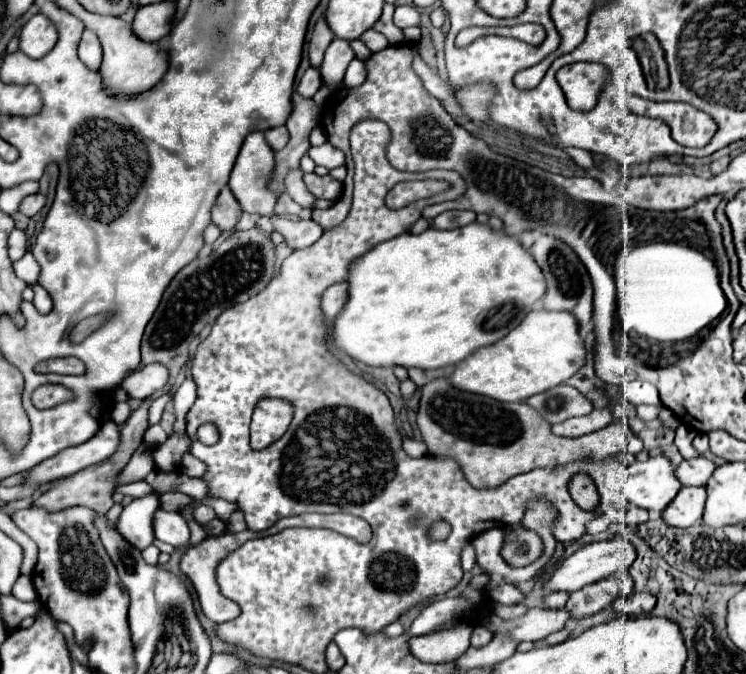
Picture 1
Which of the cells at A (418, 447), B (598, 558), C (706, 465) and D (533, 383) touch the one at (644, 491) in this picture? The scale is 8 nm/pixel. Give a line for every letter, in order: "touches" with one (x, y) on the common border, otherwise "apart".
A: apart
B: apart
C: touches (677, 477)
D: apart

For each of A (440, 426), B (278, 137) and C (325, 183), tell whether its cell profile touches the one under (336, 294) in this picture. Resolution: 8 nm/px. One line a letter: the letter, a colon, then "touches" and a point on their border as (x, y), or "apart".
A: apart
B: apart
C: apart

